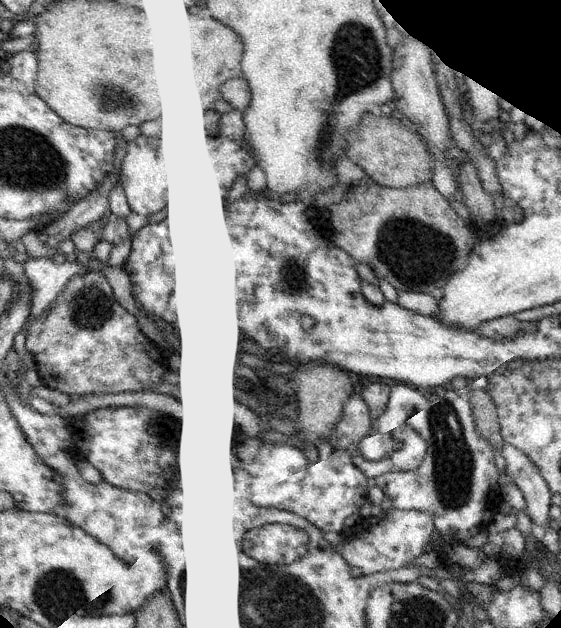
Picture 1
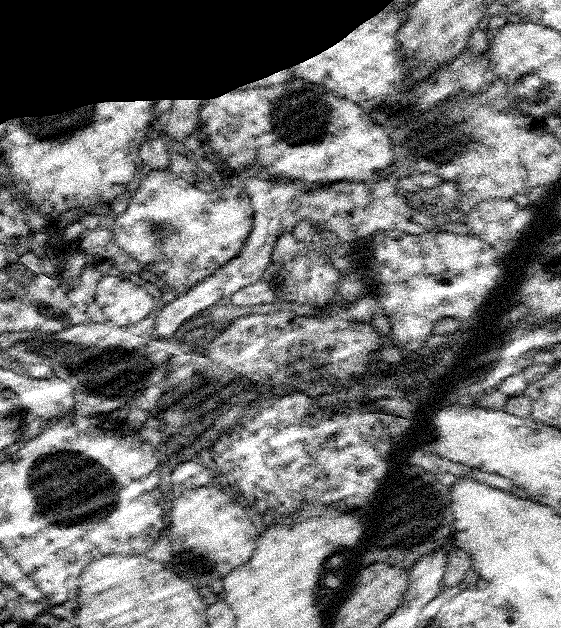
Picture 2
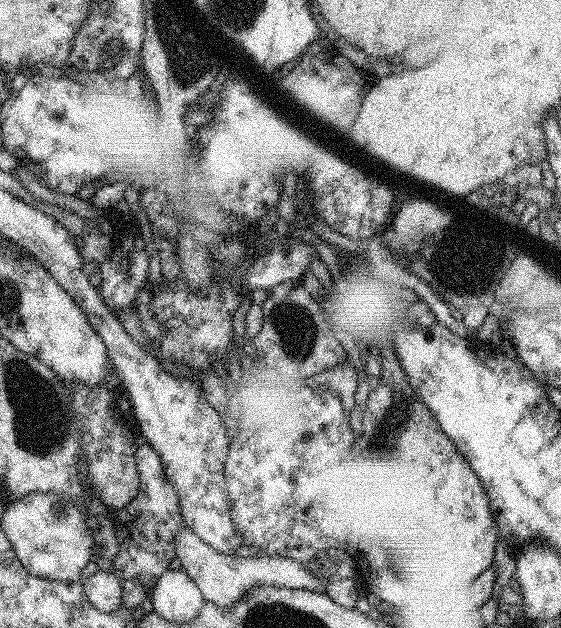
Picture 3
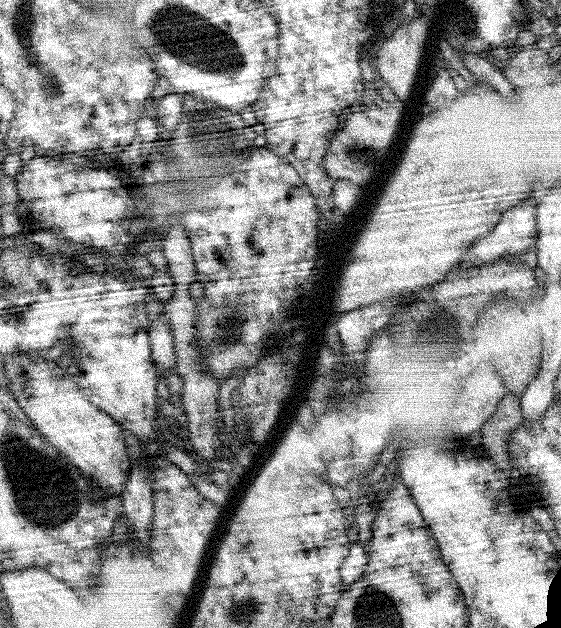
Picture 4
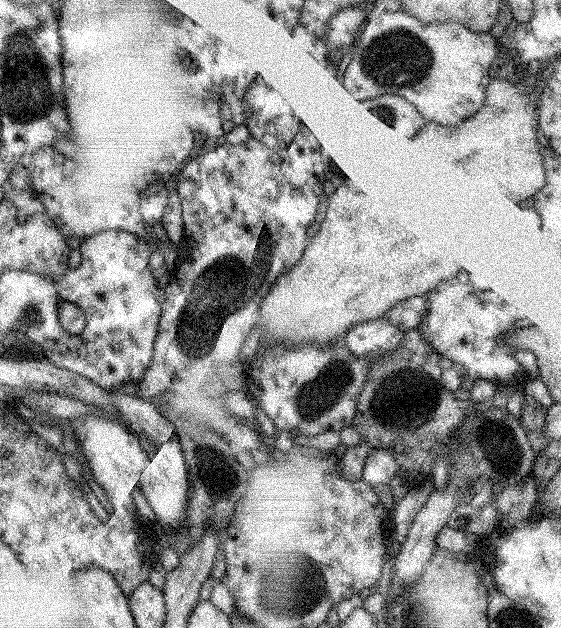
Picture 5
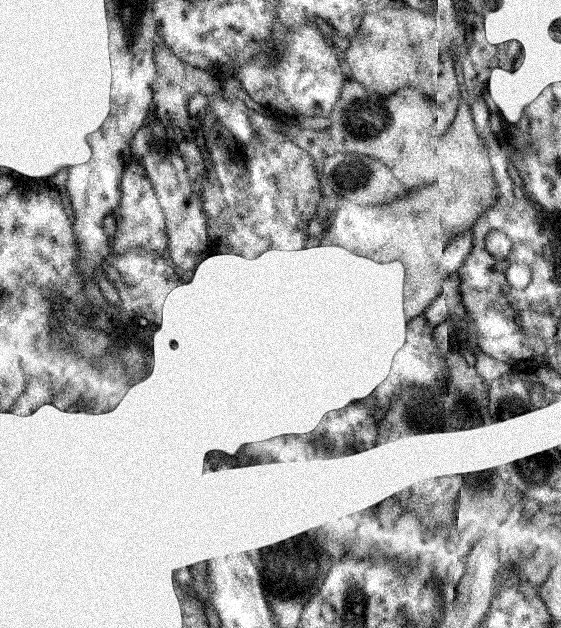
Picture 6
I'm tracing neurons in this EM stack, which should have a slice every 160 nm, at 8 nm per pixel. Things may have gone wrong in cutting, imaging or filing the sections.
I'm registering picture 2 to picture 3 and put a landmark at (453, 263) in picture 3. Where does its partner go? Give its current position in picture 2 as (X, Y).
(402, 497)

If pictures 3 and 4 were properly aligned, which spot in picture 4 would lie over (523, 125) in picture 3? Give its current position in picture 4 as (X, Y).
(529, 187)

